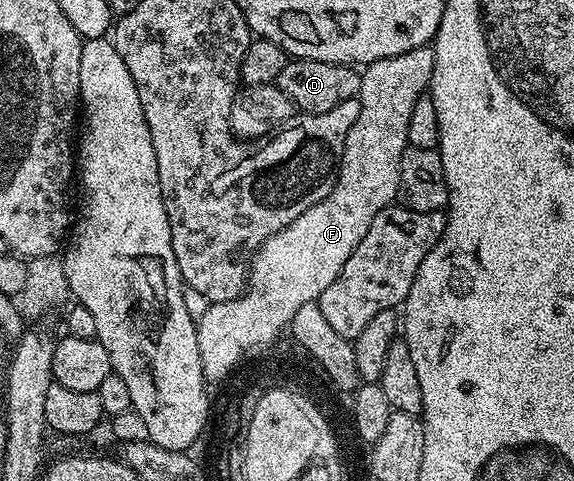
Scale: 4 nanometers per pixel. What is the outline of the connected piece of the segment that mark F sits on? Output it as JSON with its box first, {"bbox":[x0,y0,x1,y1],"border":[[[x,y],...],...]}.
{"bbox":[196,45,434,378],"border":[[[427,45],[417,47],[408,53],[400,53],[396,57],[381,59],[369,64],[362,71],[362,84],[358,94],[360,117],[356,117],[356,125],[348,129],[348,137],[344,141],[342,163],[338,167],[338,180],[334,182],[332,193],[324,197],[312,209],[300,213],[292,225],[280,229],[272,237],[268,237],[253,252],[248,264],[248,286],[242,294],[232,301],[211,303],[207,312],[196,319],[198,325],[198,342],[202,347],[203,363],[211,378],[226,374],[239,352],[249,349],[252,345],[263,343],[279,330],[282,323],[293,320],[293,314],[300,305],[318,300],[340,277],[348,257],[364,241],[364,233],[368,233],[368,225],[372,225],[372,217],[386,207],[391,206],[398,199],[398,182],[400,181],[400,161],[408,146],[408,121],[412,121],[412,105],[421,95],[427,94],[434,68],[434,48]]]}

